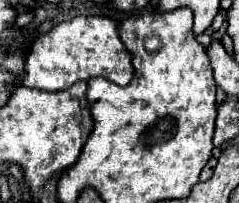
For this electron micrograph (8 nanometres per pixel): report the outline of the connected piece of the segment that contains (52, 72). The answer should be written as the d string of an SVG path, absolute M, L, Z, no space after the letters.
M76 16L66 20L50 34L38 36L26 58L26 76L22 78L22 86L58 92L70 88L78 80L90 80L96 76L108 78L120 86L126 86L134 68L130 62L130 54L118 38L118 22L108 16Z

